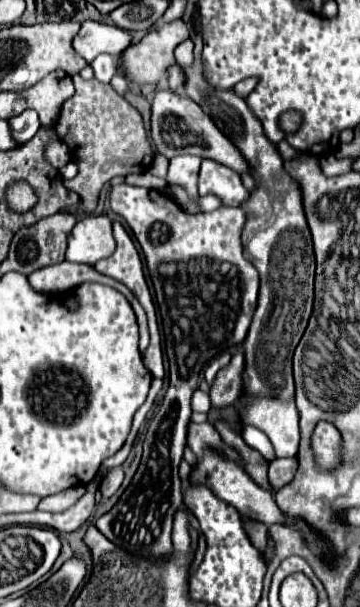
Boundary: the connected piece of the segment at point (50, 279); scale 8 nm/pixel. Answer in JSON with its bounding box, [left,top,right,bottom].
[28,261,150,351]

